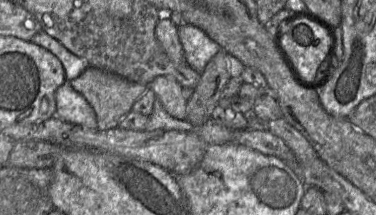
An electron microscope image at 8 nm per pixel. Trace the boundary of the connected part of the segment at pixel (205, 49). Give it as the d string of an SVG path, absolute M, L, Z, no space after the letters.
M188 23L179 28L178 36L186 64L200 74L208 62L222 50L203 30Z

